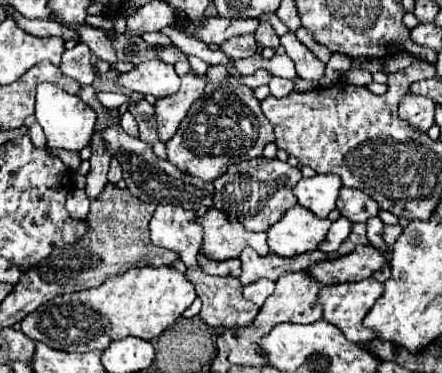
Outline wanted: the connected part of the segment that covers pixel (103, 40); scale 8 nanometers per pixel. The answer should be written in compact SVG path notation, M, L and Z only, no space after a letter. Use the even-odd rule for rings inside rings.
M82 24L82 26L70 26L70 28L76 28L80 32L80 40L86 42L90 46L90 50L102 60L108 60L110 64L110 70L116 70L116 62L118 62L118 56L116 56L116 50L112 48L112 42L110 38L104 34L104 30L100 28L92 28L88 24Z

